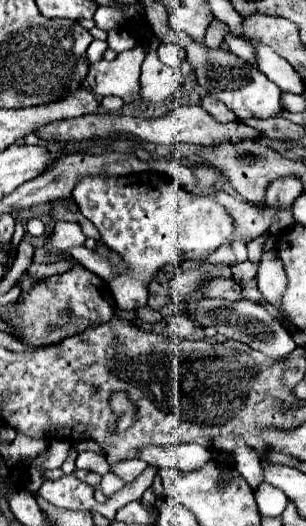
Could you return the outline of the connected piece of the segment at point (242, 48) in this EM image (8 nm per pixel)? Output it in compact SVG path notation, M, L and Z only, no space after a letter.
M227 36L225 38L225 42L229 44L229 50L231 52L235 52L235 56L239 56L239 58L243 58L243 60L247 60L247 64L251 64L251 66L259 66L257 64L257 56L255 56L255 48L251 48L243 38L237 38L237 36Z

